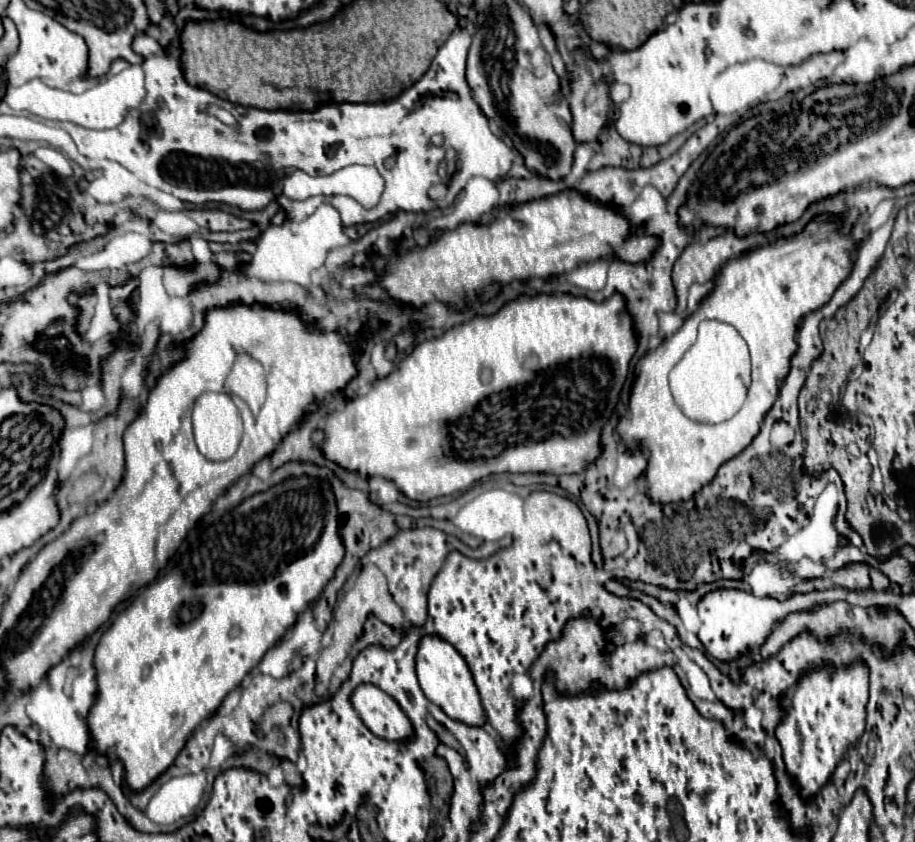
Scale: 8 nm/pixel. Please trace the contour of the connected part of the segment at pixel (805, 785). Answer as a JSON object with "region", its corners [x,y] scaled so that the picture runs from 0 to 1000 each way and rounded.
{"region":[[[933,789],[927,793],[901,791],[874,805],[872,815],[855,829],[859,855],[848,865],[861,922],[872,933],[874,948],[885,952],[901,936],[914,910],[927,900],[929,886],[938,884],[946,865],[949,793]]]}

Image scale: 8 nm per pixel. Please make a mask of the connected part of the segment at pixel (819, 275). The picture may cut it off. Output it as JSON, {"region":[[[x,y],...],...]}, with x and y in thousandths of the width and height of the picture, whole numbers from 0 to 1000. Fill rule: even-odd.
{"region":[[[894,257],[887,261],[881,273],[868,283],[855,283],[848,290],[826,295],[817,299],[815,304],[796,309],[785,321],[785,328],[780,328],[780,342],[778,347],[765,359],[763,368],[756,371],[745,390],[741,390],[734,399],[730,399],[713,420],[706,420],[695,432],[695,454],[691,461],[691,468],[686,477],[684,492],[677,496],[673,504],[673,515],[678,518],[680,527],[686,534],[706,534],[708,537],[708,551],[704,558],[704,565],[708,570],[708,591],[713,596],[741,596],[741,594],[754,594],[761,584],[765,584],[772,575],[776,575],[785,561],[785,556],[796,549],[800,542],[809,539],[831,513],[831,504],[837,494],[837,489],[844,485],[855,451],[859,451],[859,442],[863,442],[863,423],[872,416],[870,397],[872,385],[879,378],[881,371],[894,368],[901,363],[916,337],[925,333],[929,318],[931,318],[931,299],[936,297],[933,287],[929,285],[929,278],[920,276],[920,268],[909,264],[905,257]],[[780,378],[793,385],[800,385],[809,399],[815,404],[822,423],[822,456],[817,466],[817,475],[813,485],[798,499],[789,504],[763,504],[756,501],[745,492],[745,487],[739,482],[732,468],[730,458],[730,442],[745,428],[750,416],[761,404],[761,390],[767,380]]]}

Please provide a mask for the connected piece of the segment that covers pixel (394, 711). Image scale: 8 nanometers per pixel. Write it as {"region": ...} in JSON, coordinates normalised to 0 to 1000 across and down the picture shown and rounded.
{"region":[[[393,812],[385,824],[385,836],[396,857],[420,879],[452,876],[452,865],[437,836],[409,812]]]}

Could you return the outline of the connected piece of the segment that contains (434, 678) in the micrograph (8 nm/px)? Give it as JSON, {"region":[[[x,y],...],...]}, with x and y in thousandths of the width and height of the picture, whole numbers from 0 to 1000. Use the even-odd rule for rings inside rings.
{"region":[[[463,755],[459,760],[457,779],[455,779],[455,800],[459,817],[463,819],[466,829],[481,838],[492,853],[503,855],[511,862],[529,862],[531,860],[531,846],[527,841],[527,831],[522,824],[522,817],[518,812],[516,798],[509,789],[509,784],[503,779],[503,774],[487,760],[479,755]]]}

